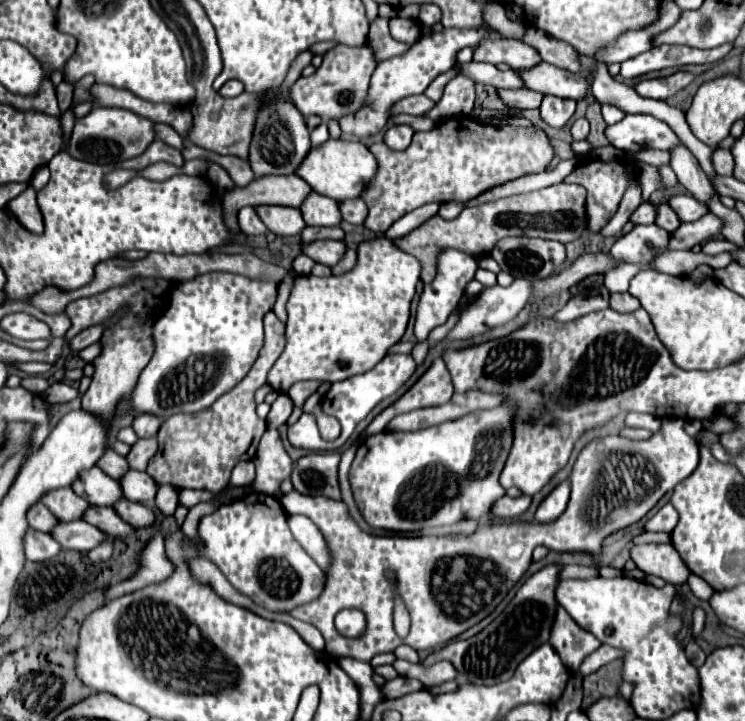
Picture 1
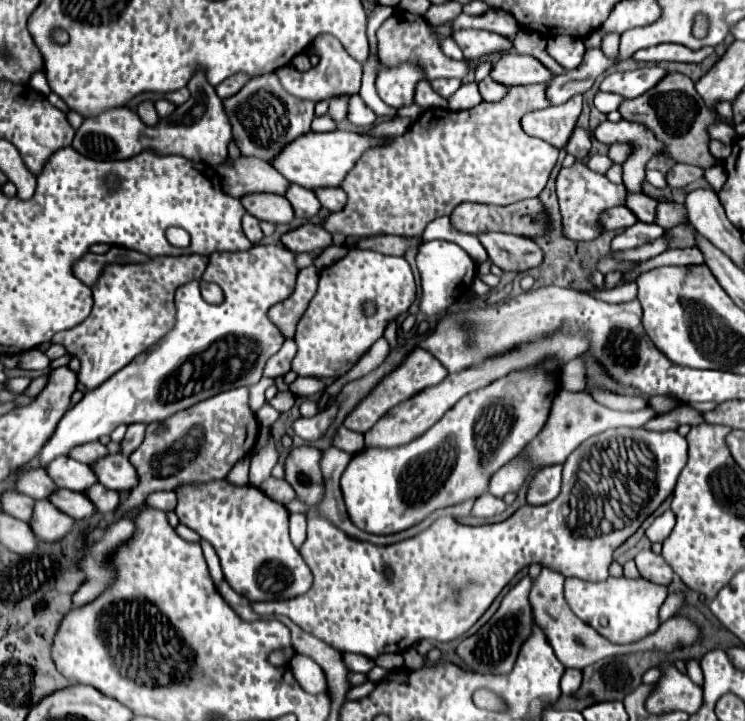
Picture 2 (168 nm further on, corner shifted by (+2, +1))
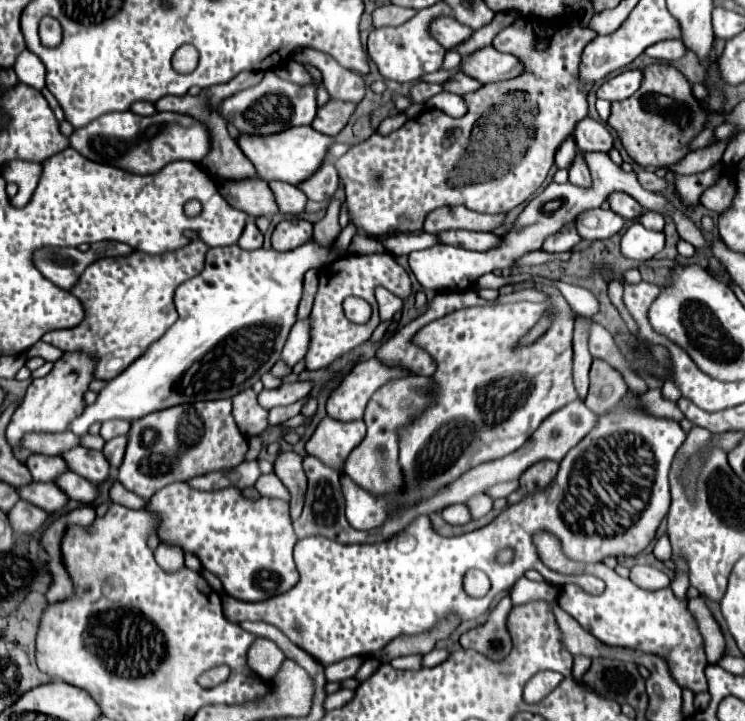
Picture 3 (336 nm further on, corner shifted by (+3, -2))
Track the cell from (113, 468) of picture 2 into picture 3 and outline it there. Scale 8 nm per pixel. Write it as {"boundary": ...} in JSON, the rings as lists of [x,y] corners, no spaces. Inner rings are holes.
{"boundary":[[[73,447],[73,451],[65,451],[63,455],[69,469],[91,483],[105,481],[109,477],[109,463],[101,451],[91,451],[85,447]]]}

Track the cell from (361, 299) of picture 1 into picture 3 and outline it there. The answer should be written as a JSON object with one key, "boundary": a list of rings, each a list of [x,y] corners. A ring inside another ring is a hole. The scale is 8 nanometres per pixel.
{"boundary":[[[381,253],[381,255],[345,255],[333,263],[323,265],[319,271],[319,289],[315,295],[315,303],[313,303],[313,311],[311,311],[311,347],[305,355],[305,365],[307,369],[321,369],[325,365],[329,365],[333,359],[341,357],[343,353],[351,351],[353,347],[365,343],[371,333],[375,331],[375,327],[379,325],[379,311],[377,311],[377,301],[375,301],[375,287],[383,285],[387,287],[391,293],[399,295],[401,299],[409,297],[411,293],[411,279],[407,275],[407,271],[393,259],[391,253]],[[347,297],[361,297],[365,299],[371,309],[373,315],[367,323],[359,325],[353,323],[345,317],[343,313],[343,301]]]}

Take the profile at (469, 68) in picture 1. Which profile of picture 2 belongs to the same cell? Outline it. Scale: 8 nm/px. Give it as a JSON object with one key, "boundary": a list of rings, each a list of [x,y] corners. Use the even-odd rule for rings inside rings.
{"boundary":[[[394,12],[394,16],[390,16],[378,30],[378,56],[382,64],[398,64],[398,62],[406,62],[406,60],[418,60],[418,64],[422,64],[424,72],[426,72],[426,80],[438,80],[438,78],[466,78],[470,74],[470,64],[466,60],[452,60],[448,56],[442,54],[436,36],[432,36],[430,32],[448,32],[450,22],[444,26],[430,26],[422,16],[410,14],[410,12]]]}

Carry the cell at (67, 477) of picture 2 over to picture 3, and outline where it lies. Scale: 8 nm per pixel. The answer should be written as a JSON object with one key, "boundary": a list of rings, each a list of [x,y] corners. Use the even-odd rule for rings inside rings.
{"boundary":[[[31,453],[25,461],[25,467],[29,467],[29,473],[35,481],[55,481],[61,473],[67,471],[67,465],[57,455],[37,455]]]}

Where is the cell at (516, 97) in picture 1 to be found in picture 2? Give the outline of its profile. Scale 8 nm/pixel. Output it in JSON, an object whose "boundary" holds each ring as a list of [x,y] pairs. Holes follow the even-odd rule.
{"boundary":[[[488,76],[488,78],[484,78],[484,80],[478,84],[478,88],[480,88],[480,94],[482,94],[482,98],[484,98],[486,102],[502,100],[502,98],[506,96],[506,92],[508,92],[508,88],[506,88],[506,86],[498,84],[498,82],[496,82],[496,80],[492,80],[490,76]]]}

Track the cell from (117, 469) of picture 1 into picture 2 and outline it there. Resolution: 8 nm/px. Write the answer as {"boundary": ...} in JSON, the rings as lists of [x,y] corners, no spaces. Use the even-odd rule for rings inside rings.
{"boundary":[[[92,442],[92,444],[84,444],[84,446],[78,446],[70,452],[70,456],[78,462],[84,462],[84,464],[94,464],[98,462],[100,458],[108,456],[108,448],[102,446],[100,442]]]}

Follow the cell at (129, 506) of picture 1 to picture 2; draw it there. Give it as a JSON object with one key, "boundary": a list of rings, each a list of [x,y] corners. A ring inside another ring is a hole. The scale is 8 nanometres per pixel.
{"boundary":[[[94,484],[94,488],[90,488],[90,492],[88,492],[88,498],[102,514],[112,514],[120,504],[120,494],[102,484]]]}

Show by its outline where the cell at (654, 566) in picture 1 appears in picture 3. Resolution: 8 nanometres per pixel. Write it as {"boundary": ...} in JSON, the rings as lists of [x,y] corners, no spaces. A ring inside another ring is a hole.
{"boundary":[[[635,565],[635,567],[631,569],[629,579],[631,579],[635,585],[639,585],[641,589],[649,589],[649,591],[653,591],[653,589],[665,589],[665,587],[669,587],[669,583],[671,583],[669,577],[667,577],[663,571],[655,569],[655,567],[651,567],[651,565]]]}

